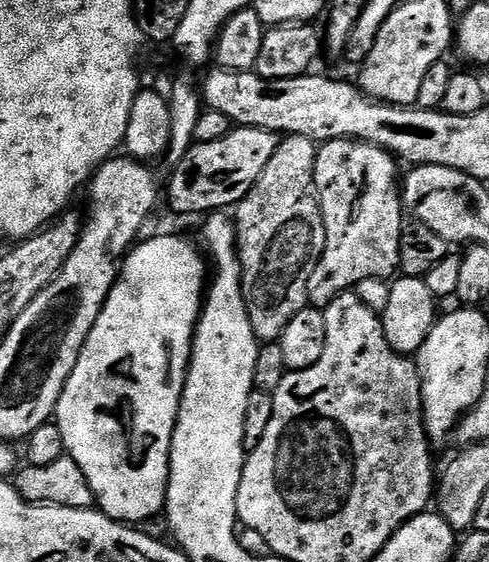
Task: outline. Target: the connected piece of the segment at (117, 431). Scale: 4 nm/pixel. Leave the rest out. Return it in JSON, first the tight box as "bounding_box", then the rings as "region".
{"bounding_box":[55,234,207,524],"region":[[[161,234],[158,238],[147,239],[146,242],[138,241],[124,255],[119,266],[117,282],[111,288],[104,308],[99,312],[99,320],[95,320],[95,328],[91,328],[83,344],[79,360],[63,388],[63,396],[59,396],[55,421],[59,432],[63,432],[65,453],[75,460],[75,464],[79,464],[79,468],[83,468],[83,476],[87,476],[87,484],[91,484],[91,492],[101,513],[115,522],[141,524],[137,522],[145,522],[156,514],[160,515],[165,508],[165,493],[169,487],[169,449],[181,411],[181,394],[185,390],[185,376],[189,373],[189,357],[193,355],[193,336],[197,333],[197,319],[201,316],[203,299],[207,293],[207,258],[199,246],[198,250],[195,243],[188,242],[177,234]]]}

